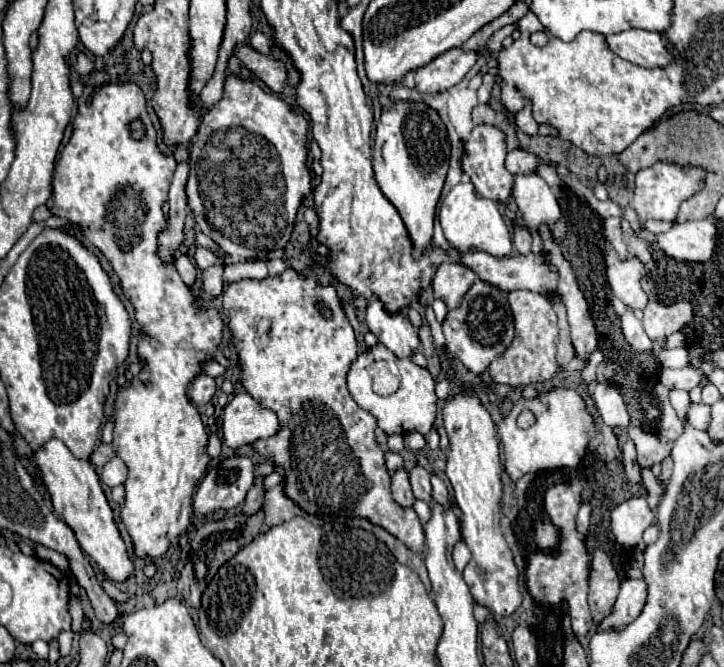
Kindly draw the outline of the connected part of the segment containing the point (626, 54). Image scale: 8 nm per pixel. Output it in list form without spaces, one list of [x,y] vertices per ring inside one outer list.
[[[629,29],[623,33],[607,35],[605,39],[615,55],[641,67],[665,67],[673,61],[673,55],[669,49],[665,49],[667,41],[661,37],[661,33]]]

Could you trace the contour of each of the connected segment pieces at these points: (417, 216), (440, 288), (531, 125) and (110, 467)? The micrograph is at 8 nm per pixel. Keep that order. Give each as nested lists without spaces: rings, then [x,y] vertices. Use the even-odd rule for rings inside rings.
[[[395,101],[393,107],[383,111],[377,123],[377,135],[373,143],[375,179],[383,195],[399,211],[415,249],[419,251],[431,245],[435,205],[447,177],[449,149],[451,145],[441,117],[425,103]]]
[[[441,263],[433,279],[435,297],[441,299],[447,305],[447,309],[457,309],[461,297],[465,297],[469,285],[473,285],[475,279],[477,275],[459,263]]]
[[[527,101],[523,111],[513,113],[513,123],[515,123],[523,133],[527,133],[527,135],[537,135],[539,125],[537,125],[537,121],[533,121],[533,117],[531,117],[530,101]]]
[[[113,457],[101,471],[101,479],[105,485],[115,487],[115,485],[123,485],[127,479],[127,467],[119,457]]]

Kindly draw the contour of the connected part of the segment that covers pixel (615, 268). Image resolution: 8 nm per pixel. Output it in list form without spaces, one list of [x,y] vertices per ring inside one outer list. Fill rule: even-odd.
[[[607,251],[607,281],[615,297],[619,297],[631,309],[645,309],[647,293],[641,289],[645,267],[637,257],[619,261],[615,251]]]

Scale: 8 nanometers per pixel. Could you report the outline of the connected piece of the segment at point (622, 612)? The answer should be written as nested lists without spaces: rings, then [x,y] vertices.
[[[637,579],[637,581],[623,581],[621,583],[621,593],[617,597],[615,609],[609,617],[603,619],[603,623],[599,625],[599,631],[605,629],[621,629],[627,623],[631,623],[643,609],[647,599],[647,583],[645,579]]]

